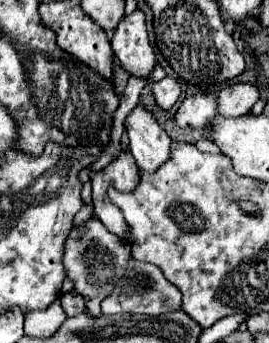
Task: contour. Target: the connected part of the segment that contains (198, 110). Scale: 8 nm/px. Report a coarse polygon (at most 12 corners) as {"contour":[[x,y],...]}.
{"contour":[[216,95],[186,97],[174,115],[182,129],[206,129]]}

